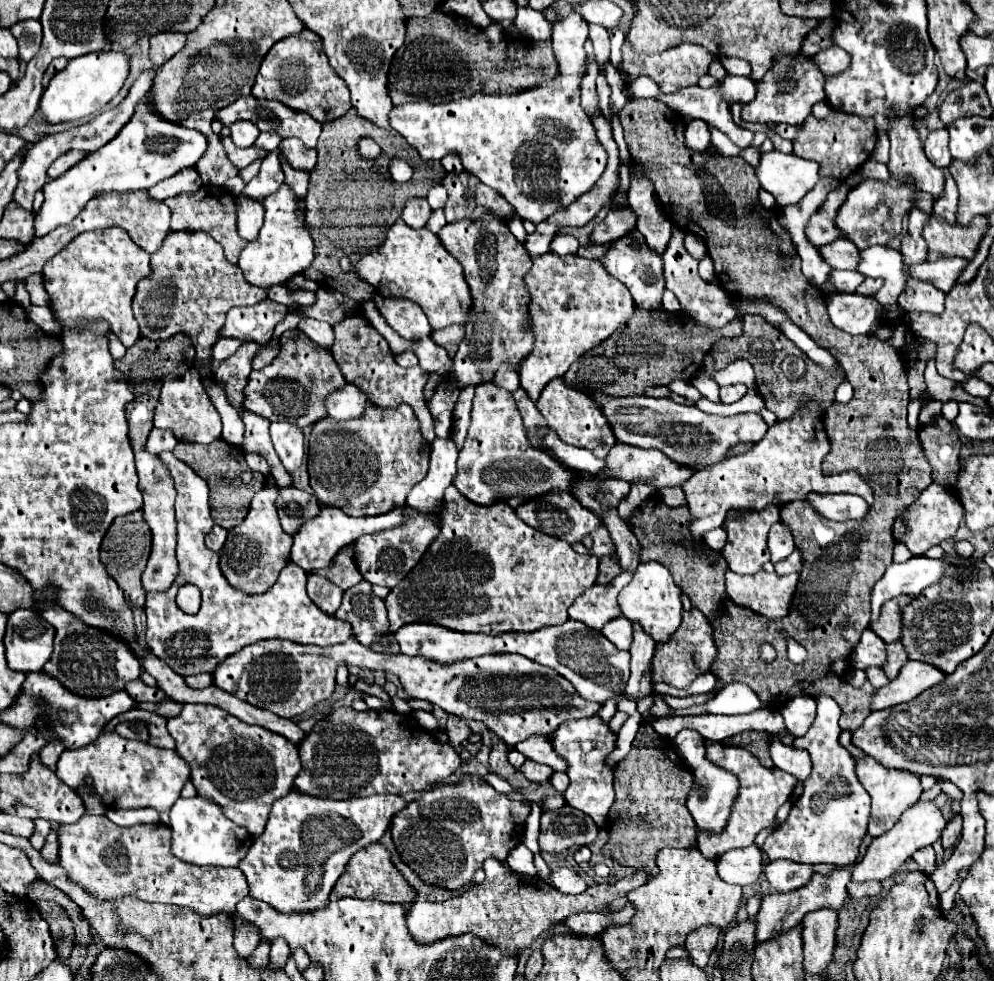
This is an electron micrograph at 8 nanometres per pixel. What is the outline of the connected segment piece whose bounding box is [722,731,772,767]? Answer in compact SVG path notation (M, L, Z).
M744 731L744 733L738 733L730 739L724 739L722 745L740 745L740 747L746 747L750 749L750 753L754 757L758 757L760 763L764 763L766 767L772 767L772 761L770 761L770 755L768 755L768 733L766 731Z

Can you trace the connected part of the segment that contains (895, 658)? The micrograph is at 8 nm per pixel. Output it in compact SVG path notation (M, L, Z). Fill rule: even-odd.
M888 643L886 645L886 653L888 653L888 661L884 663L884 673L888 679L894 679L898 675L898 671L904 667L904 663L908 661L906 651L902 647L902 643Z

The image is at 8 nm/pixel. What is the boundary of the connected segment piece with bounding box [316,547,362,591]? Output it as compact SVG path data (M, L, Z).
M350 547L340 549L340 553L336 553L336 561L332 561L332 565L328 565L328 569L318 569L316 575L326 577L328 581L332 581L334 585L338 585L344 591L362 581L362 575L358 573L356 563L352 559Z

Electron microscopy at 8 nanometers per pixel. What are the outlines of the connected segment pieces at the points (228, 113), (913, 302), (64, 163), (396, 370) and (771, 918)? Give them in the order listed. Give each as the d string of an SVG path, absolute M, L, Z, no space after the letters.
M252 95L240 97L240 99L236 99L232 105L220 109L220 113L216 113L214 121L220 121L222 125L232 125L232 123L236 123L236 121L252 121L252 123L258 125L260 131L276 131L276 133L282 135L282 137L298 137L298 139L302 139L304 145L308 145L308 147L314 147L314 145L316 145L316 141L318 141L318 137L320 137L320 129L322 129L322 125L320 125L316 119L312 119L308 113L298 113L298 111L292 111L292 109L288 109L286 105L278 103L278 101L256 99L256 97L252 97Z
M904 265L904 273L908 277L908 285L904 289L904 293L900 293L898 303L904 311L930 311L940 315L944 311L944 293L938 291L934 285L916 281L910 271L908 265Z
M68 151L68 153L64 153L62 157L58 157L52 165L50 165L50 169L48 169L48 177L50 179L56 179L56 177L60 177L62 173L66 173L72 165L76 165L76 161L82 161L86 157L86 153L84 151Z
M350 315L342 323L334 325L334 335L336 341L332 345L332 357L338 363L346 383L360 385L360 389L368 393L368 399L378 407L398 407L400 403L408 403L418 417L422 437L428 443L432 443L436 439L434 421L424 401L424 387L428 381L428 373L422 371L420 367L416 369L400 367L394 361L386 339L374 327L370 327L370 323L362 315Z
M848 865L844 869L834 869L828 875L816 873L816 875L812 875L812 881L808 881L808 885L804 885L804 889L796 889L792 893L766 895L762 899L762 907L760 907L758 915L756 915L756 939L758 939L758 943L796 927L808 911L816 911L816 909L824 909L824 907L842 909L844 897L846 897L846 885L852 879L852 869L854 867Z

